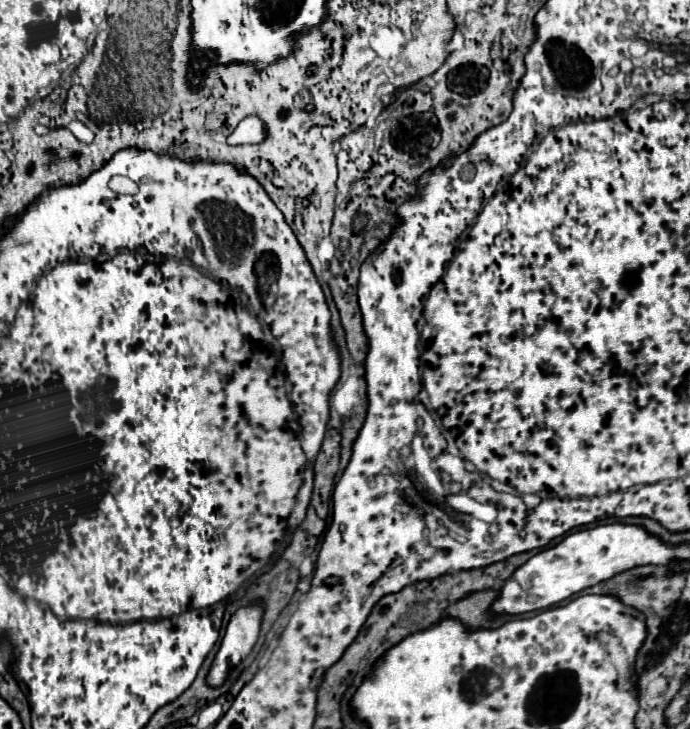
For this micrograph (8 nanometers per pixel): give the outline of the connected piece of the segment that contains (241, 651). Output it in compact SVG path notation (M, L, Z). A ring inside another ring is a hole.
M239 608L227 626L225 638L215 654L211 670L207 674L207 684L211 688L223 686L227 674L241 664L243 658L253 650L261 626L261 608Z

